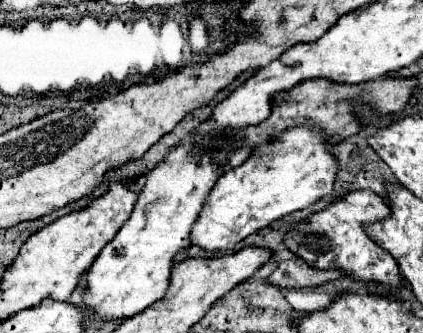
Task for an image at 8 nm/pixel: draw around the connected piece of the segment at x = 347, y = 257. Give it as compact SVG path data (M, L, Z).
M349 192L343 200L337 200L335 204L327 206L323 212L317 212L309 216L307 220L299 222L287 236L285 244L291 252L295 252L299 258L307 260L313 268L329 270L339 268L345 276L349 276L355 282L375 282L389 288L401 286L399 266L395 258L391 258L389 252L379 248L371 238L365 234L365 226L373 224L377 220L385 220L391 216L391 208L387 202L383 202L381 196L375 196L373 192Z

